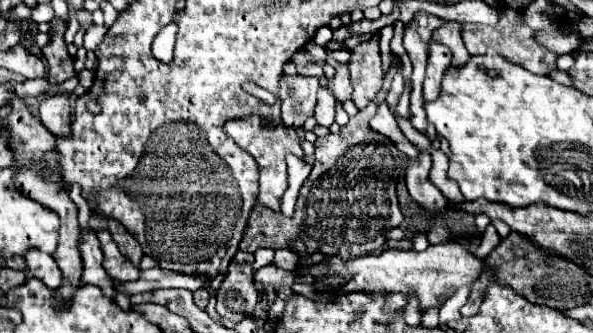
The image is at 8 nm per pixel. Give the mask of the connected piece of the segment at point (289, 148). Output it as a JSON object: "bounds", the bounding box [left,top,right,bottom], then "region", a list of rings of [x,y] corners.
{"bounds":[224,116,304,212],"region":[[[250,116],[250,118],[240,118],[240,120],[228,120],[224,124],[224,132],[248,154],[254,156],[260,168],[260,192],[256,196],[256,204],[268,206],[274,212],[280,212],[280,202],[278,198],[286,192],[288,188],[288,176],[286,176],[286,154],[296,154],[298,158],[304,158],[304,152],[300,148],[300,138],[296,130],[286,128],[286,126],[276,126],[276,128],[260,128],[258,126],[260,118]]]}

